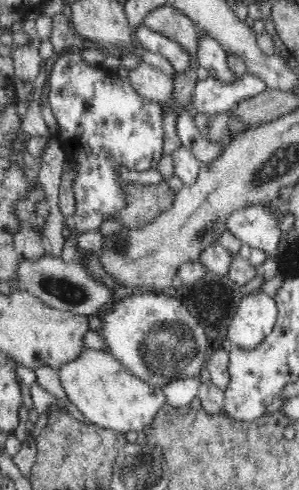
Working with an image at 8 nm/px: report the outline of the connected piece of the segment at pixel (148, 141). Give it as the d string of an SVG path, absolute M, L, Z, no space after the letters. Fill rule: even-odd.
M67 52L55 62L51 78L46 79L46 84L45 97L59 123L56 138L67 152L71 167L77 169L73 182L75 214L65 224L73 224L77 228L77 231L71 233L97 230L104 220L114 219L115 214L127 206L127 190L125 184L121 188L115 168L147 170L159 162L163 152L161 106L151 104L150 100L140 96L128 77L121 78L117 71L108 71L103 65L89 66L75 52Z

